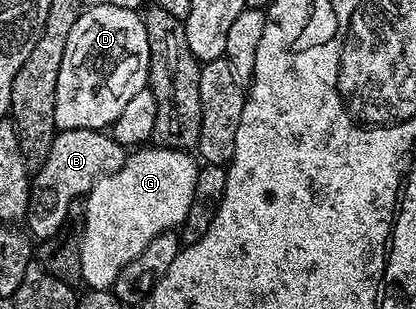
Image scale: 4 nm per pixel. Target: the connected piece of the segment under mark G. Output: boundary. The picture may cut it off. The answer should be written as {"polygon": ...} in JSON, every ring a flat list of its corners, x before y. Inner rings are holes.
{"polygon":[[141,146,126,155,123,166,119,170,109,172,93,183,89,195,84,197,85,228,80,229,81,242,81,280,86,289,112,289,115,278,119,278,119,270,127,266,143,250,147,250,147,242,151,238,162,236,164,232,176,229,184,224,187,210,191,210,191,198,195,194,195,178,199,160,192,151,183,148,159,148]]}

